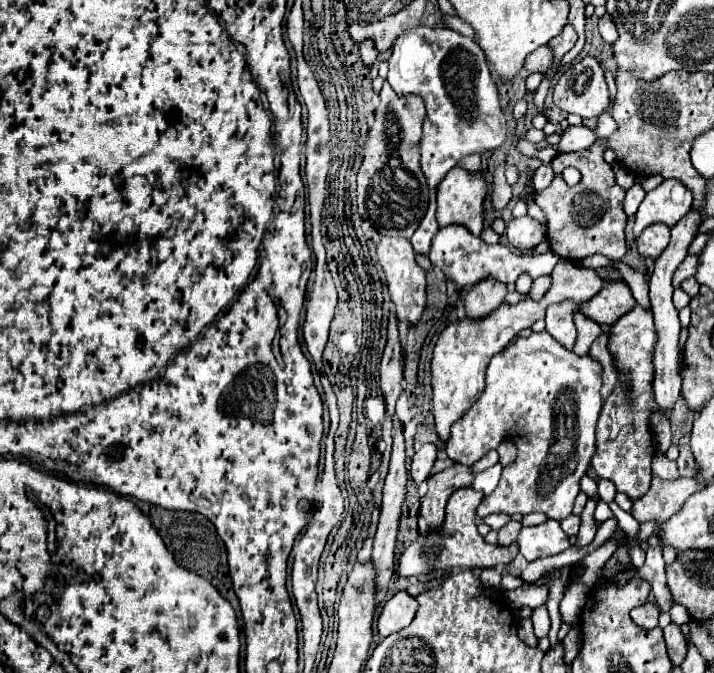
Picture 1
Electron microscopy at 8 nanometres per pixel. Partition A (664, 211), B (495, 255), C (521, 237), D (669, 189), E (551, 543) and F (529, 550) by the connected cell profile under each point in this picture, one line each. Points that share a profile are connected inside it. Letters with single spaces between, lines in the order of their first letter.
A D
B
C
E F

